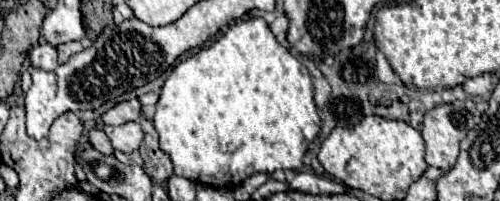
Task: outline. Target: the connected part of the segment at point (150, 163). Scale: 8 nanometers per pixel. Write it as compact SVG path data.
M141 119L143 125L143 143L141 143L141 157L143 157L143 167L147 171L147 175L155 181L155 183L167 183L169 177L173 177L173 165L171 159L159 149L157 143L157 131L153 129L153 123L147 119Z

